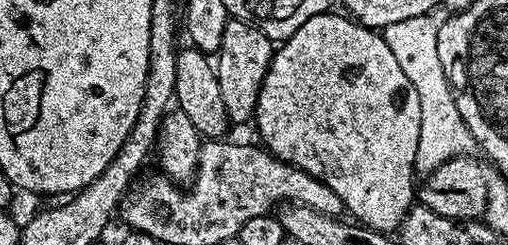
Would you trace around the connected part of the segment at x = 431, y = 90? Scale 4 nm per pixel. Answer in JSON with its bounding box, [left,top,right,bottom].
[384,16,475,176]

